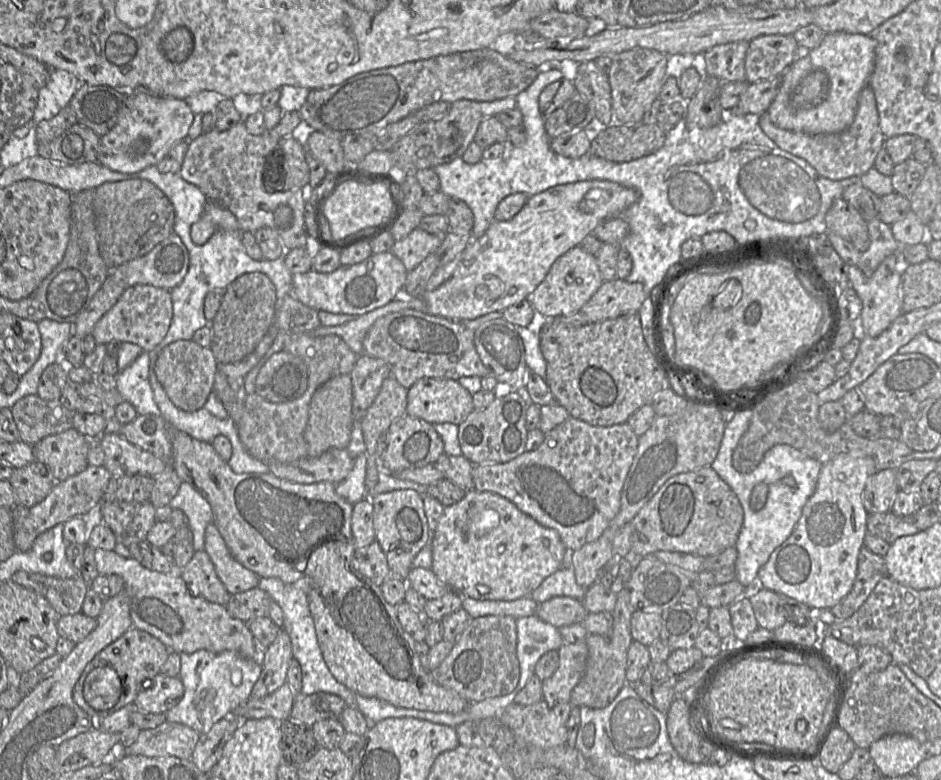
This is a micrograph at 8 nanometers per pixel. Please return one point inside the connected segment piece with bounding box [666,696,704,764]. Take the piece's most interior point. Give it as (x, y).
(687, 744)

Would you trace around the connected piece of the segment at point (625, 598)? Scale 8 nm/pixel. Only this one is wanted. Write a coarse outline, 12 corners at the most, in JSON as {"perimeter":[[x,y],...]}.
{"perimeter":[[629,591],[617,594],[606,636],[587,636],[572,707],[610,705],[626,682],[633,642]]}

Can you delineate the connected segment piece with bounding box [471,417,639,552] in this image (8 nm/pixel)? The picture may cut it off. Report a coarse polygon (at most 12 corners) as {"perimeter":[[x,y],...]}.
{"perimeter":[[569,417],[506,463],[472,468],[569,552],[620,509],[627,424]]}

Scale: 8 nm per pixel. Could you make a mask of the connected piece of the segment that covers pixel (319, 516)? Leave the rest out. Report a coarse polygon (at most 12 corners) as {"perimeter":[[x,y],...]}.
{"perimeter":[[171,426],[171,468],[260,578],[309,578],[329,670],[455,714],[396,608],[353,567],[334,484],[236,474]]}

